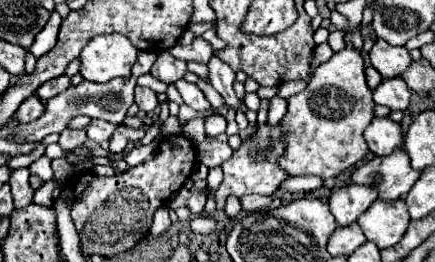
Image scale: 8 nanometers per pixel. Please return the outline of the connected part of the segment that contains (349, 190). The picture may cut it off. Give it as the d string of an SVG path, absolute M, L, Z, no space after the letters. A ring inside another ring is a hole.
M348 184L340 190L334 190L328 204L332 204L332 214L336 222L340 226L350 226L358 220L362 212L366 212L372 206L376 198L378 198L378 192L374 192L372 188Z

